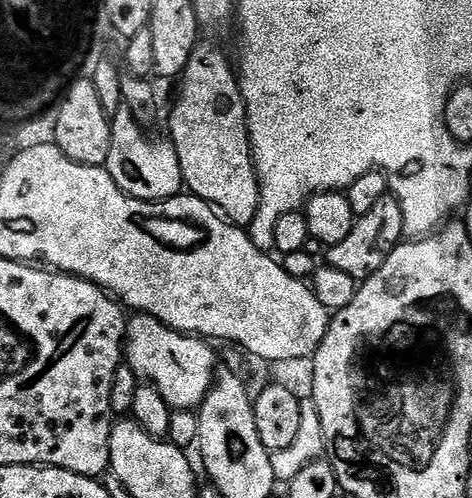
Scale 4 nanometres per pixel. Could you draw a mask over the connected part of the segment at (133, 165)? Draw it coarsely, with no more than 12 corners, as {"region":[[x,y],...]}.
{"region":[[125,106],[111,116],[105,167],[138,200],[185,188],[174,144]]}

